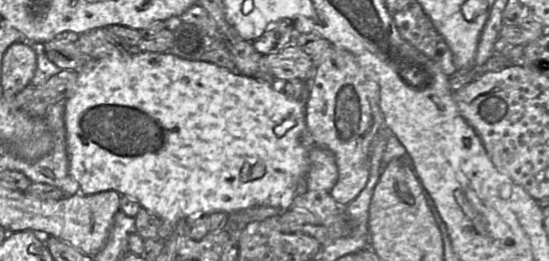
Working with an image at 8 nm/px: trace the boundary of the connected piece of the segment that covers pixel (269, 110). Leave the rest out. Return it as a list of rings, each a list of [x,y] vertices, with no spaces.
[[[143,53],[138,54],[132,57],[122,57],[122,58],[103,58],[103,59],[89,59],[89,62],[80,70],[71,70],[78,71],[78,80],[76,88],[70,98],[65,102],[65,130],[66,130],[66,151],[69,161],[69,173],[74,180],[76,180],[80,186],[80,192],[84,195],[94,195],[100,192],[114,190],[117,191],[120,195],[128,196],[131,199],[136,200],[142,208],[156,215],[158,218],[162,218],[169,222],[171,225],[174,225],[180,219],[191,219],[198,214],[207,214],[215,212],[224,212],[227,215],[245,210],[255,206],[270,206],[270,207],[280,207],[282,211],[286,211],[290,208],[293,197],[295,197],[295,190],[298,183],[301,179],[305,178],[305,175],[308,171],[308,154],[309,150],[314,146],[312,137],[308,131],[305,121],[305,109],[306,105],[302,103],[301,100],[291,99],[287,97],[282,91],[275,90],[271,84],[268,84],[260,79],[248,77],[242,75],[235,71],[230,71],[224,67],[220,67],[216,64],[206,62],[206,61],[197,61],[197,60],[187,60],[175,56],[170,53]]]

